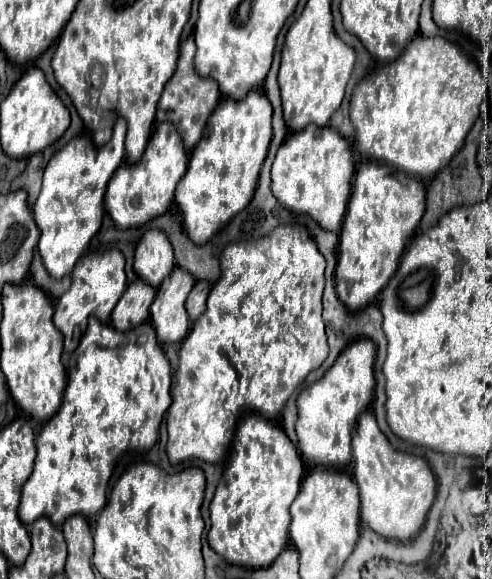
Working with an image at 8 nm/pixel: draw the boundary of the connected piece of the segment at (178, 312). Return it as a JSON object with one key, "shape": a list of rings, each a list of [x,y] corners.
{"shape":[[[176,268],[158,288],[150,306],[150,318],[160,344],[178,344],[188,334],[190,320],[184,302],[194,282],[186,270]]]}

